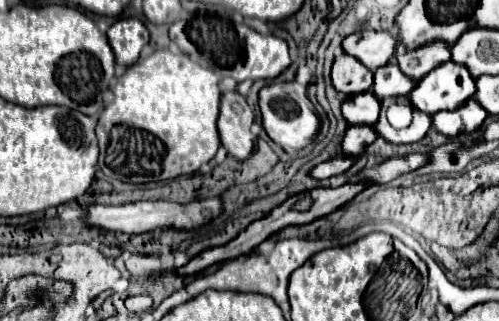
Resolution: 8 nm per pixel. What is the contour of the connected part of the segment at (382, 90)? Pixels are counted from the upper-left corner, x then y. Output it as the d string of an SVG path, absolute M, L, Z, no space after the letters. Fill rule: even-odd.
M392 60L390 64L378 68L374 72L374 94L382 100L382 98L390 98L390 96L408 96L414 90L416 80L410 80L400 68L398 62Z

